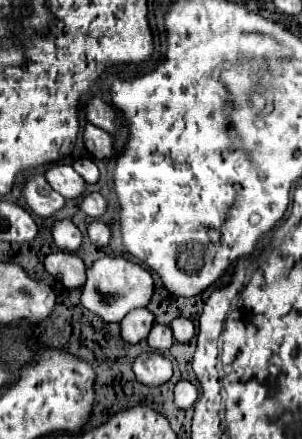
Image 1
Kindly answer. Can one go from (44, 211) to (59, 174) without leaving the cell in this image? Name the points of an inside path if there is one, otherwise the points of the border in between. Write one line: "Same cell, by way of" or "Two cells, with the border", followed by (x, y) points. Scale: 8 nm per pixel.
Two cells, with the border (43, 171), (51, 188), (56, 190), (66, 201)

